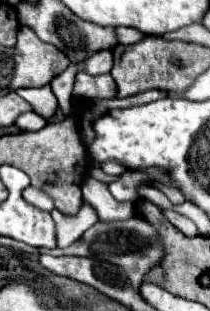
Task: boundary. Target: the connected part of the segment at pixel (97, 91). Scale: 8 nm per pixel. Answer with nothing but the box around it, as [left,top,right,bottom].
[74,71,116,99]

